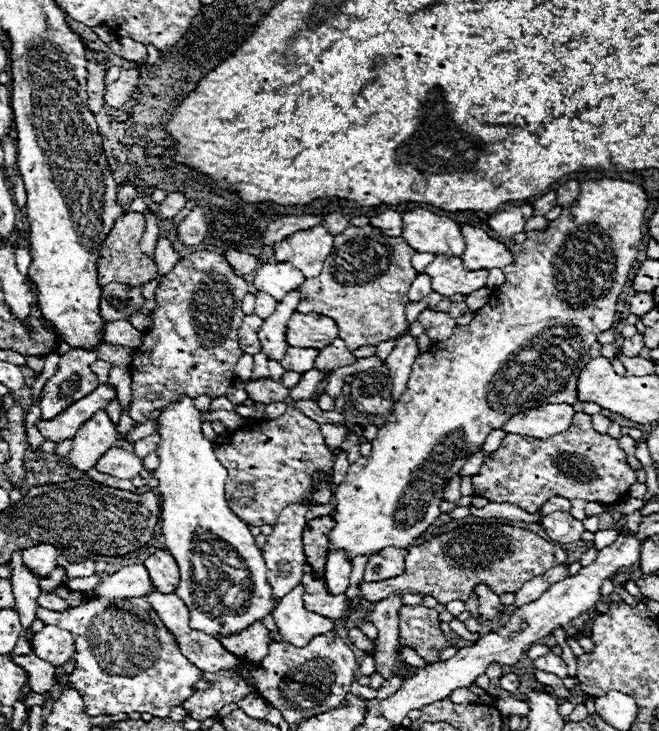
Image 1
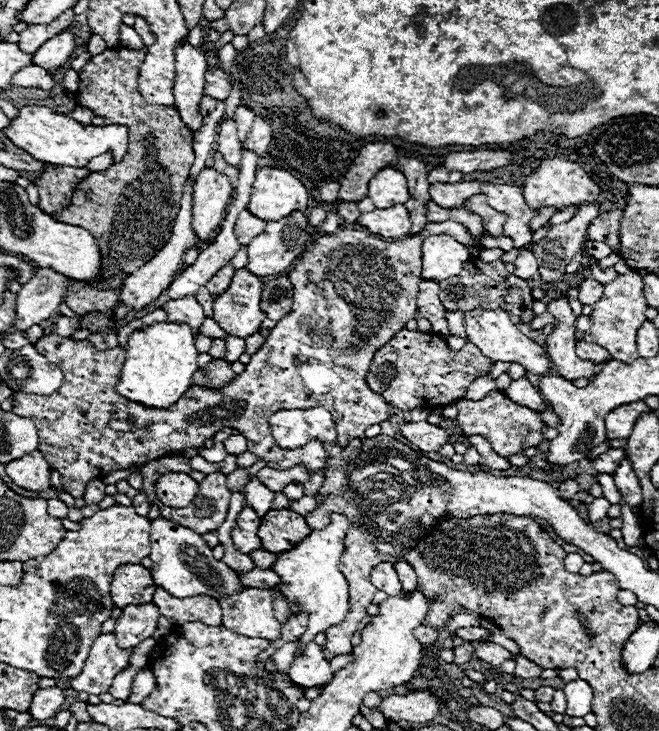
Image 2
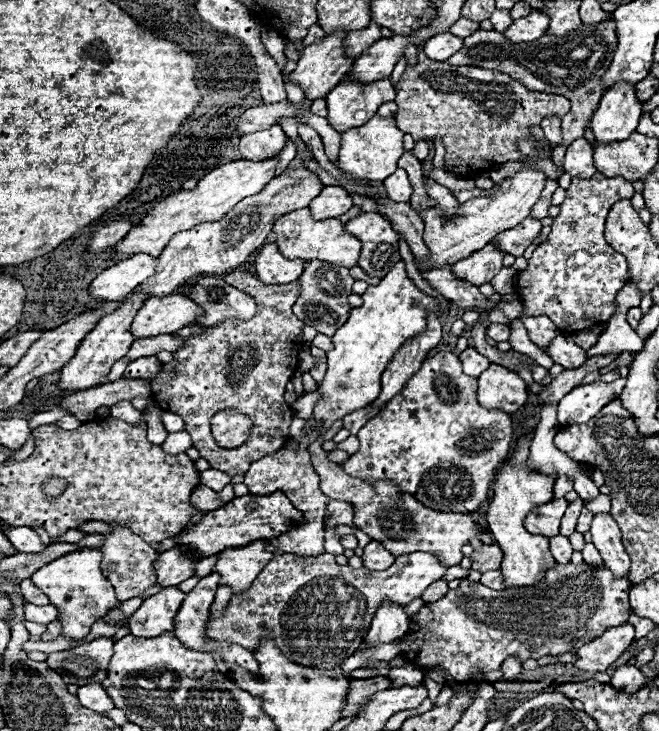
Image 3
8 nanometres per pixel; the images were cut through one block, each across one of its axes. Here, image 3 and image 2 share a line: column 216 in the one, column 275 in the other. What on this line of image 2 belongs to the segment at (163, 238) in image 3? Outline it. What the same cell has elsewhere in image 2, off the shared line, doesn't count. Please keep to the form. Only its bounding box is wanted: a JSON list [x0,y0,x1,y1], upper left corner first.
[248,166,308,220]

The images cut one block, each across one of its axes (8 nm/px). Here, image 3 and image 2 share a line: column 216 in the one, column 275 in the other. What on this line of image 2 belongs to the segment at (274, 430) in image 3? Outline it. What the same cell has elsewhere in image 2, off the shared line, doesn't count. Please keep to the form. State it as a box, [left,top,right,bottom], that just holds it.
[14,220,474,498]

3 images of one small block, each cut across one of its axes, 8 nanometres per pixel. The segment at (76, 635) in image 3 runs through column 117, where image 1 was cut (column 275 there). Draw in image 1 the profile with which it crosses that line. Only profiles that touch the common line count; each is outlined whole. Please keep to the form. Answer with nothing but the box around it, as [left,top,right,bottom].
[154,398,278,636]

